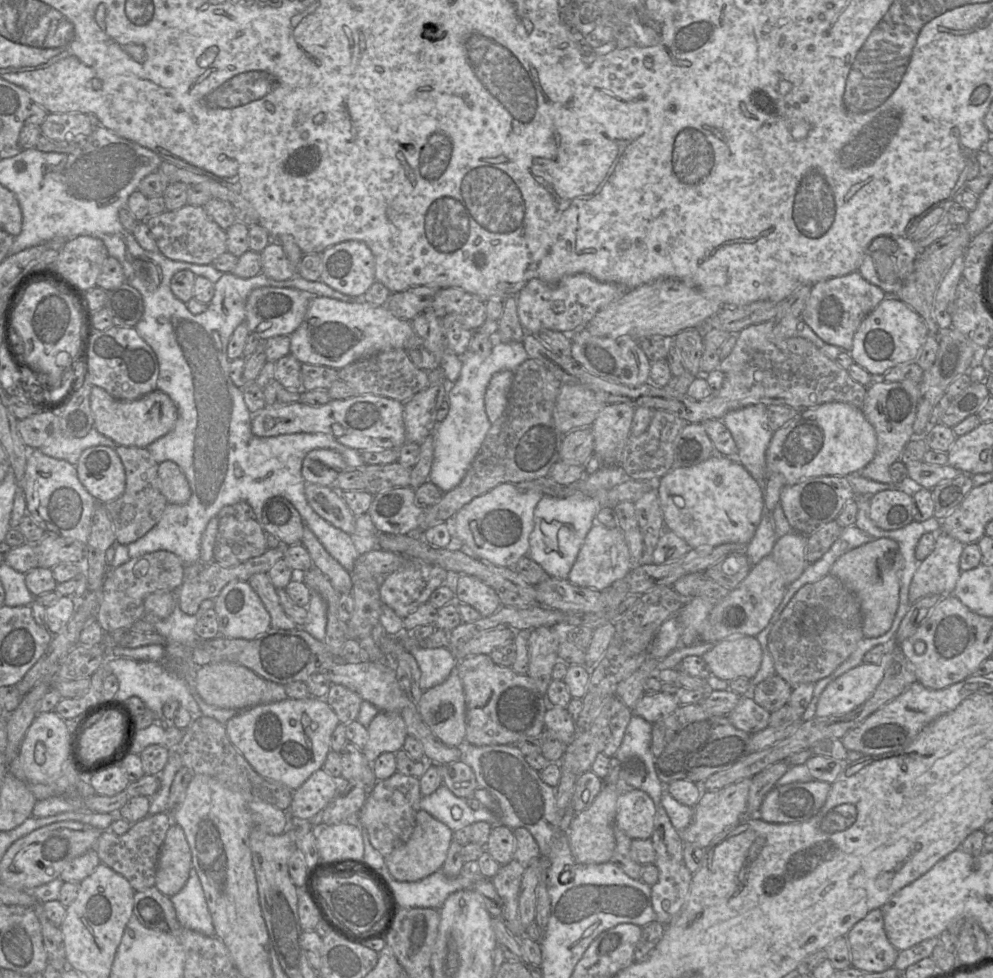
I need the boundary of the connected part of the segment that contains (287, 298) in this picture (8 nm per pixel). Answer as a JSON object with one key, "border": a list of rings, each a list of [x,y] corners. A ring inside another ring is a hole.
{"border":[[[260,287],[251,291],[246,302],[246,323],[250,333],[255,333],[262,340],[293,333],[302,323],[310,300],[316,295],[295,288]]]}

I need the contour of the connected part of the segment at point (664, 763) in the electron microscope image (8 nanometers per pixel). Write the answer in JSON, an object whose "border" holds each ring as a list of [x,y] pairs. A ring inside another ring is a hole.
{"border":[[[699,703],[680,705],[674,712],[652,726],[651,751],[656,774],[664,785],[677,780],[704,782],[712,774],[731,768],[751,754],[750,736],[751,734],[734,727],[727,715],[710,714]]]}

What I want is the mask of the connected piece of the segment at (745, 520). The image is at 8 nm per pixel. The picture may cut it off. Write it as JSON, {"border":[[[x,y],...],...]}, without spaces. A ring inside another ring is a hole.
{"border":[[[714,454],[688,467],[676,467],[654,483],[665,525],[691,547],[747,544],[764,513],[763,487],[735,458]]]}

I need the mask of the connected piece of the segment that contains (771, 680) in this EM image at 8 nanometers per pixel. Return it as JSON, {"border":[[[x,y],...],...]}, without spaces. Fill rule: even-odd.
{"border":[[[775,674],[755,686],[754,701],[768,712],[788,704],[793,687]]]}

